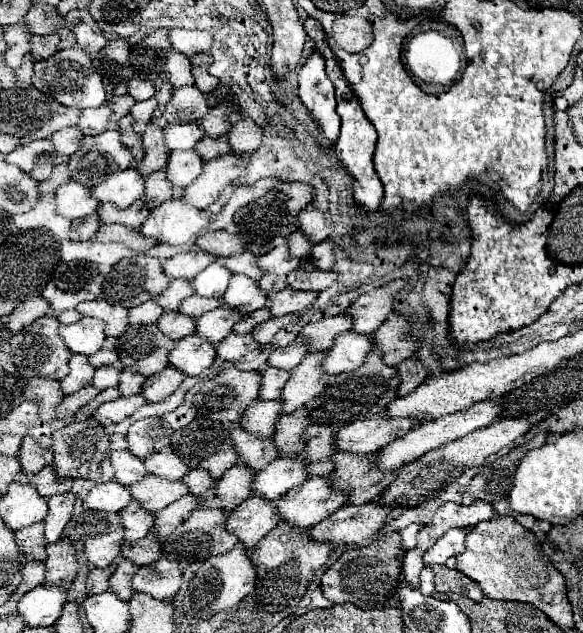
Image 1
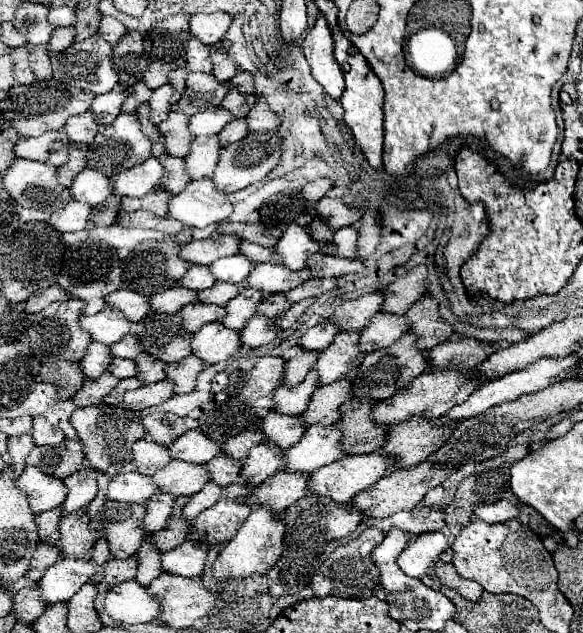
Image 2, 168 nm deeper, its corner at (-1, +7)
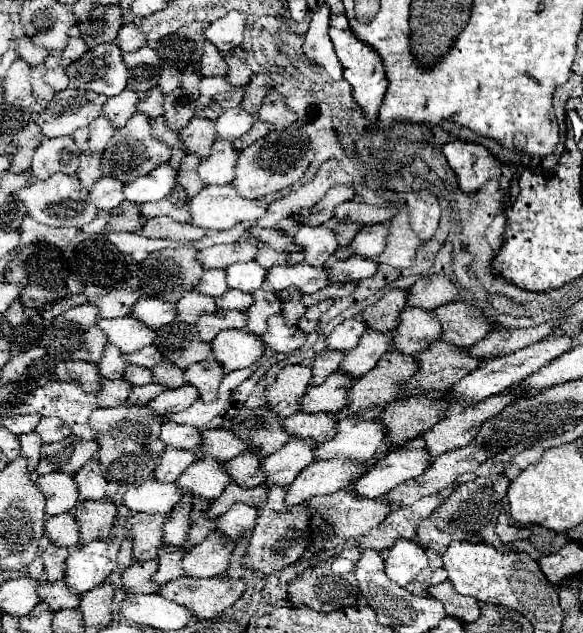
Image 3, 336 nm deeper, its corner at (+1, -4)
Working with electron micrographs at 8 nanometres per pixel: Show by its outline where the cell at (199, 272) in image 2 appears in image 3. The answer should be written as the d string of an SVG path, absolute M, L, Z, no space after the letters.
M211 269L203 273L203 279L197 285L197 291L211 295L211 297L219 297L229 289L227 281L225 281L225 269Z

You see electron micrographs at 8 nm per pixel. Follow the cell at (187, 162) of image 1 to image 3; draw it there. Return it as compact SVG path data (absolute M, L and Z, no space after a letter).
M217 139L213 145L213 153L201 161L199 177L205 185L225 185L233 181L233 171L239 159L239 151L231 141Z

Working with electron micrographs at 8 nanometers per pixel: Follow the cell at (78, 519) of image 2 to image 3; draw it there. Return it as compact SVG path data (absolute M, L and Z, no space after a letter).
M99 499L99 501L79 501L73 511L77 523L79 523L79 533L81 533L81 543L91 543L95 539L107 539L113 521L117 517L117 507L111 499Z

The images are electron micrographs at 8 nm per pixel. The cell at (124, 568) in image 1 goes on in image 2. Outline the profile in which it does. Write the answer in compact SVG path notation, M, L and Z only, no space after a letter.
M143 542L139 552L135 554L137 560L139 560L139 566L137 566L137 576L135 576L135 582L137 584L143 584L147 586L153 578L157 578L163 570L161 570L161 552L157 552L157 548L149 542Z

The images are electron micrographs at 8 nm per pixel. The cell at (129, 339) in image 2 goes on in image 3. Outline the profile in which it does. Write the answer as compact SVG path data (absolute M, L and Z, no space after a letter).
M143 347L143 349L139 349L139 351L135 351L135 353L131 353L131 355L125 355L125 361L127 363L133 363L133 365L143 365L143 367L149 367L149 369L153 369L155 365L159 365L159 363L163 363L163 355L157 351L157 347Z

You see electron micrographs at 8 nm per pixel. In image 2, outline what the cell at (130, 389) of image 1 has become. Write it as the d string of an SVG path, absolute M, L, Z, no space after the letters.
M139 354L135 362L137 362L137 366L139 366L137 378L139 378L143 384L163 380L163 376L165 376L165 362L155 360L155 358L151 358L149 354Z

